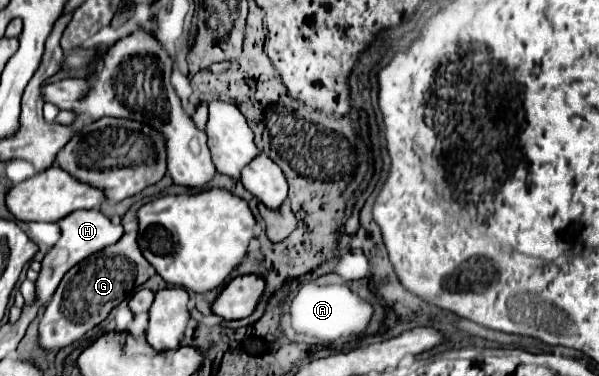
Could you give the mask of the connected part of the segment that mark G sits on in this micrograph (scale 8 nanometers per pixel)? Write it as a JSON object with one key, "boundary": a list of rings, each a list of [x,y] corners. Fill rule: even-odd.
{"boundary":[[[126,213],[122,217],[124,237],[116,245],[108,245],[102,253],[94,253],[88,261],[74,265],[60,281],[56,293],[52,295],[40,323],[38,323],[38,347],[46,351],[58,351],[72,341],[80,339],[86,331],[96,327],[108,317],[108,313],[128,295],[148,279],[150,263],[142,257],[138,249],[138,225],[136,217]]]}

